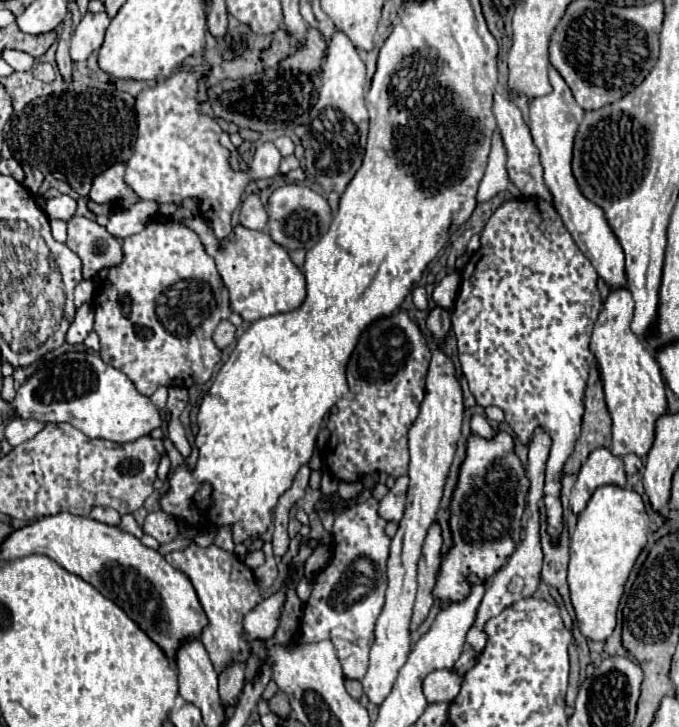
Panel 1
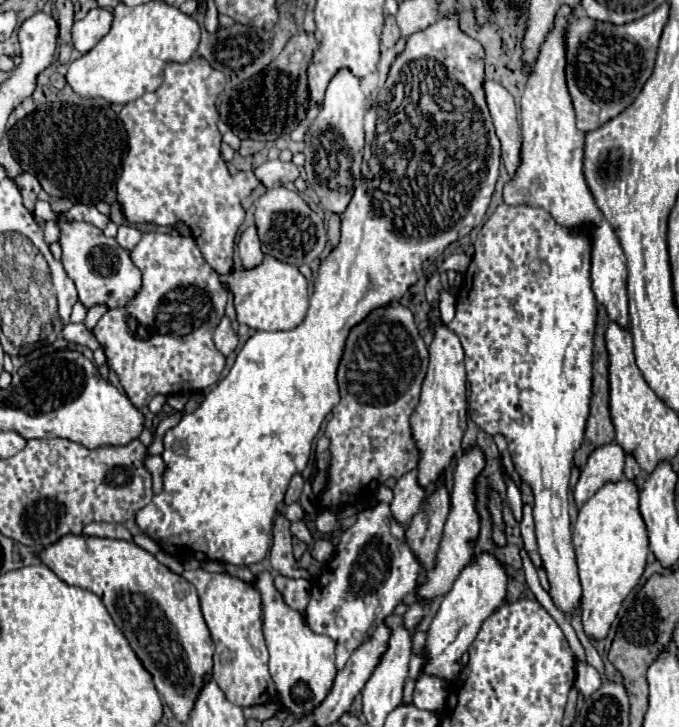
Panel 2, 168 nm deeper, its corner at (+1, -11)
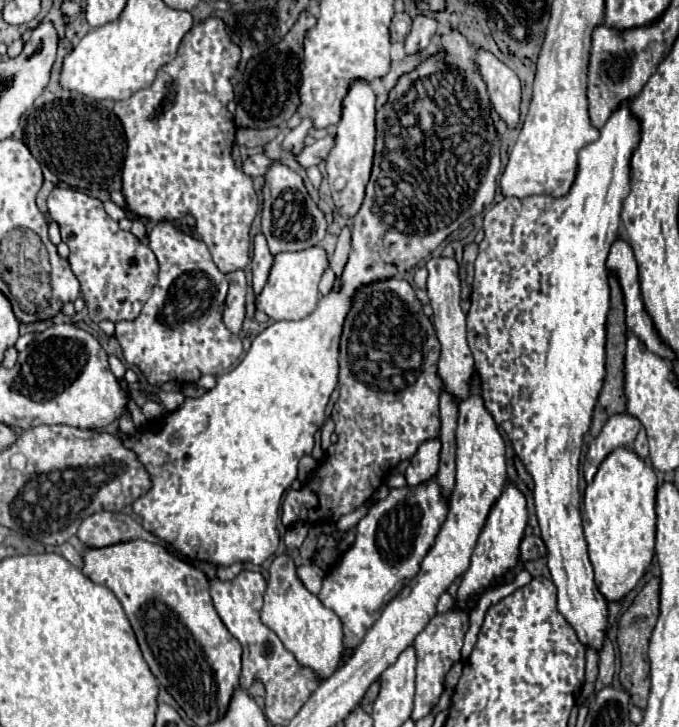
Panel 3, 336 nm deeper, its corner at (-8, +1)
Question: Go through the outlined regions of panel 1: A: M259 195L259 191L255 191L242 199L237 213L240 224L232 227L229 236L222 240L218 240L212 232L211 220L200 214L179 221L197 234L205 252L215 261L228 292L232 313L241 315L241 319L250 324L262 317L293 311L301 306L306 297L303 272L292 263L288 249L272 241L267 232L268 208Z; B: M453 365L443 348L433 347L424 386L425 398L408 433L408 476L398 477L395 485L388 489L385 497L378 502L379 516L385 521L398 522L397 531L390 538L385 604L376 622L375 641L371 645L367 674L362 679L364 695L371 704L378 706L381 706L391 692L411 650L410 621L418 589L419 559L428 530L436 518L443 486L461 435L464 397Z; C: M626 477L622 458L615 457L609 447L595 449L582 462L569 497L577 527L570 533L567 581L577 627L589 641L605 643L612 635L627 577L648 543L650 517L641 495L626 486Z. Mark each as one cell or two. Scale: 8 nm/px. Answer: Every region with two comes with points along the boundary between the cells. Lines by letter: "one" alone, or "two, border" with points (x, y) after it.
A: two, border (240, 224), (246, 228), (266, 231)
B: two, border (408, 476), (404, 510), (402, 516), (397, 521)
C: two, border (626, 487), (603, 484), (590, 496), (586, 505), (576, 517)

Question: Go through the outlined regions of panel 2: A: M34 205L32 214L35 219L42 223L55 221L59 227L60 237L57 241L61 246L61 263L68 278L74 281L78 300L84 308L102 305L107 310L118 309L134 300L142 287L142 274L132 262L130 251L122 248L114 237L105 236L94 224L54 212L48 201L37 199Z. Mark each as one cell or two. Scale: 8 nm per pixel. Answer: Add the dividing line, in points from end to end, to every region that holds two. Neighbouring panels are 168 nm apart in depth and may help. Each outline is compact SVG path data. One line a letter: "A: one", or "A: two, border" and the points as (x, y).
A: one

